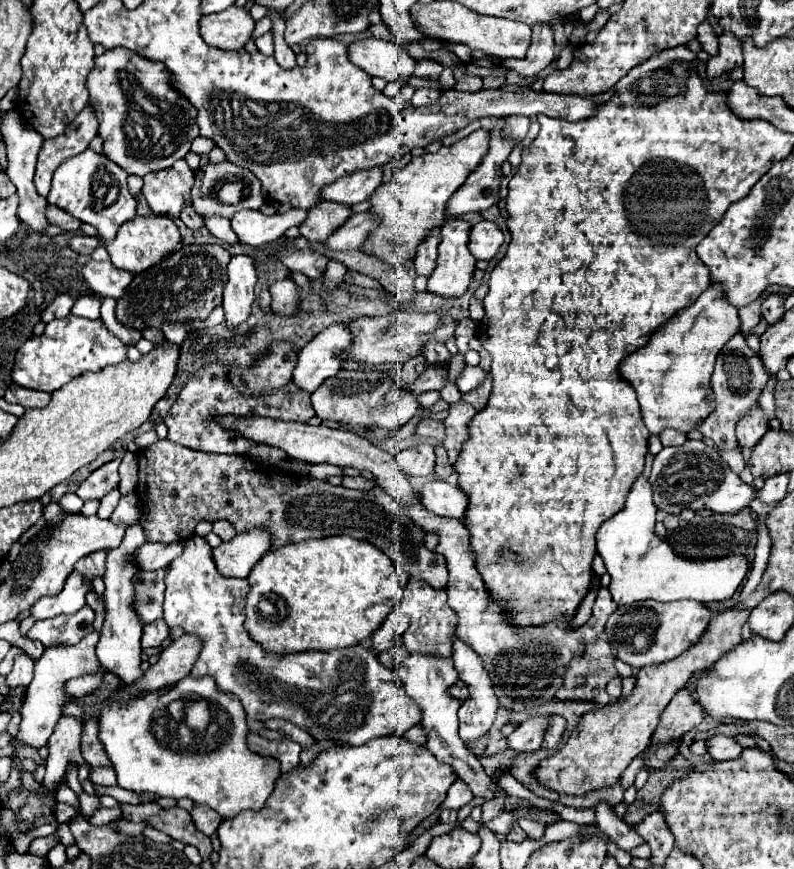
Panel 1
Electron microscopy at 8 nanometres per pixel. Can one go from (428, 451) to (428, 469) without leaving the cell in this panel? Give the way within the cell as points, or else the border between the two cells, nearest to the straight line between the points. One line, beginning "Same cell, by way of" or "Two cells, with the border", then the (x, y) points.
Same cell, by way of (430, 460)

